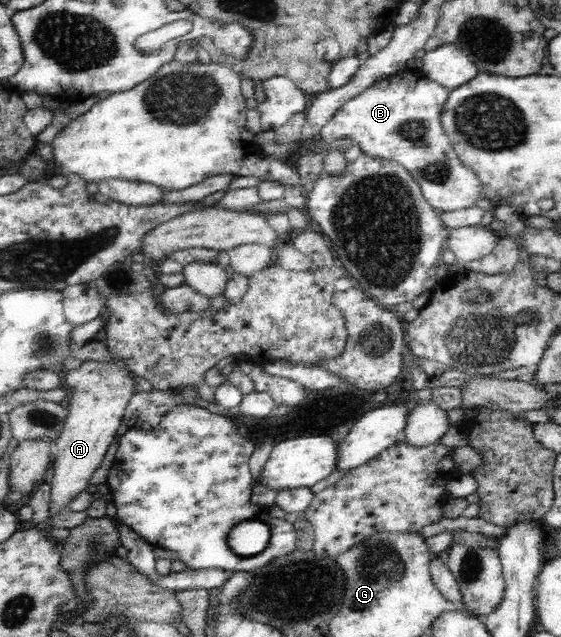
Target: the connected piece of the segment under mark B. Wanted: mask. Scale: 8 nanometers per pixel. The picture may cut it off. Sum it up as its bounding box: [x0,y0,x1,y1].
[321,69,484,213]

